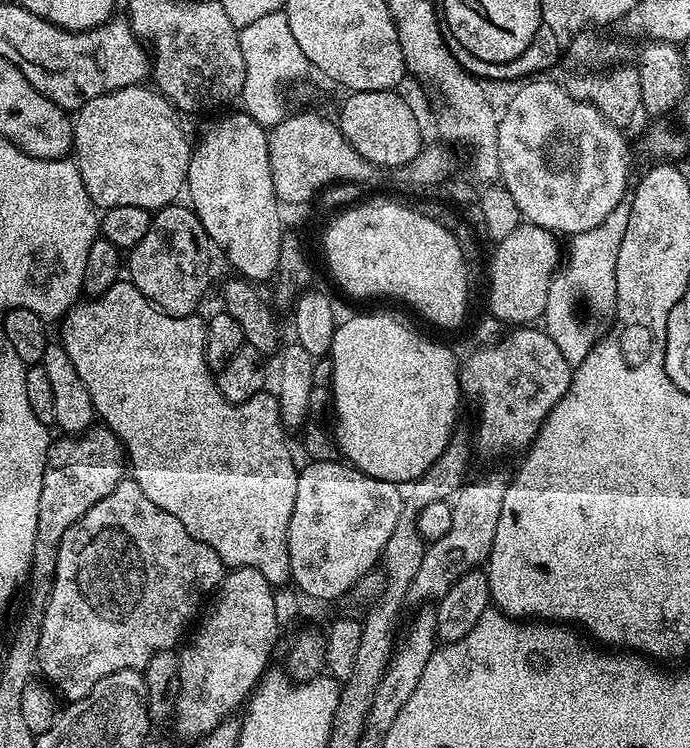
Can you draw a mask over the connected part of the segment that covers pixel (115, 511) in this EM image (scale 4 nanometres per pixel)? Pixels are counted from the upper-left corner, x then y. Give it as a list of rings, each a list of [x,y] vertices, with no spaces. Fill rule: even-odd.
[[[131,478],[121,480],[120,485],[114,491],[106,498],[102,498],[102,502],[92,506],[86,514],[82,514],[82,518],[77,524],[70,526],[70,530],[66,530],[66,534],[62,534],[62,542],[56,559],[56,573],[52,579],[52,592],[48,596],[48,605],[44,608],[44,618],[40,627],[38,650],[36,651],[39,671],[41,673],[44,671],[43,679],[65,701],[75,702],[88,695],[88,691],[99,680],[118,670],[147,668],[150,658],[154,658],[154,654],[175,649],[181,643],[180,635],[184,631],[186,631],[185,633],[189,631],[188,623],[195,618],[200,603],[211,592],[213,595],[219,589],[224,582],[225,575],[226,566],[222,562],[222,558],[218,558],[218,554],[214,554],[214,550],[210,550],[210,546],[206,546],[206,542],[198,542],[198,538],[194,538],[194,534],[190,534],[190,530],[186,530],[186,526],[182,526],[182,522],[178,522],[178,518],[174,518],[174,514],[166,514],[166,510],[154,506],[154,502],[150,502],[150,498],[146,498],[146,494],[142,494],[142,490],[135,480]]]

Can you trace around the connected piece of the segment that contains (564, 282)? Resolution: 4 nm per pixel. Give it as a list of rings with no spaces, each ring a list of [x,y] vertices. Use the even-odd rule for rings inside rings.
[[[626,198],[618,202],[608,217],[594,226],[594,230],[575,233],[569,239],[572,241],[566,244],[566,259],[562,267],[550,282],[542,327],[547,336],[554,338],[554,346],[562,350],[562,358],[566,358],[570,365],[581,364],[598,339],[597,333],[588,332],[587,326],[580,321],[576,313],[576,299],[581,296],[596,316],[611,317],[616,311],[618,246],[622,246],[622,238],[626,238],[626,222],[630,222],[631,205],[631,199]]]

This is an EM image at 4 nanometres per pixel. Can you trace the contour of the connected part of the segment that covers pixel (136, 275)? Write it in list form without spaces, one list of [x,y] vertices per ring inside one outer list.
[[[184,202],[167,204],[153,215],[150,230],[146,230],[142,242],[127,253],[126,276],[157,308],[172,316],[190,316],[208,292],[212,252],[213,245],[191,207]]]

